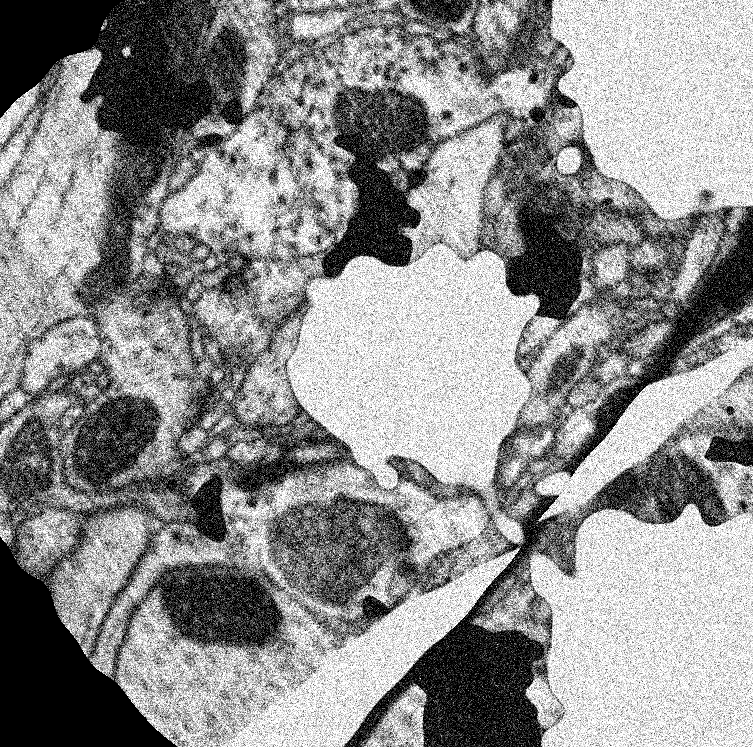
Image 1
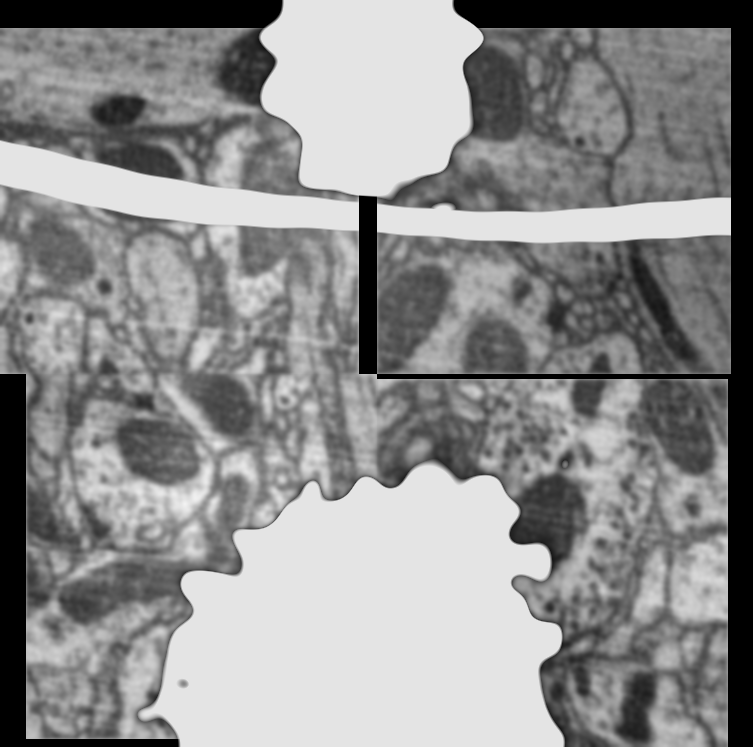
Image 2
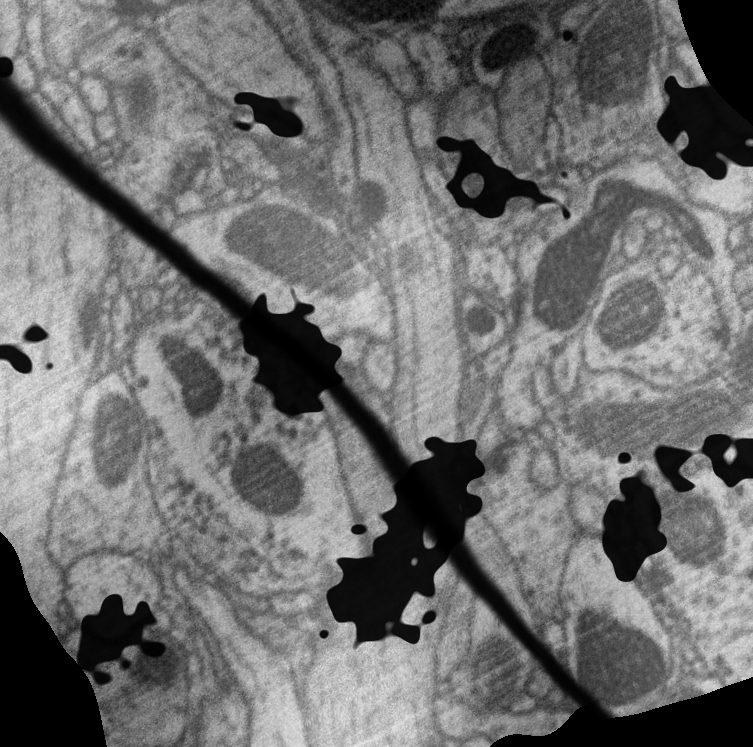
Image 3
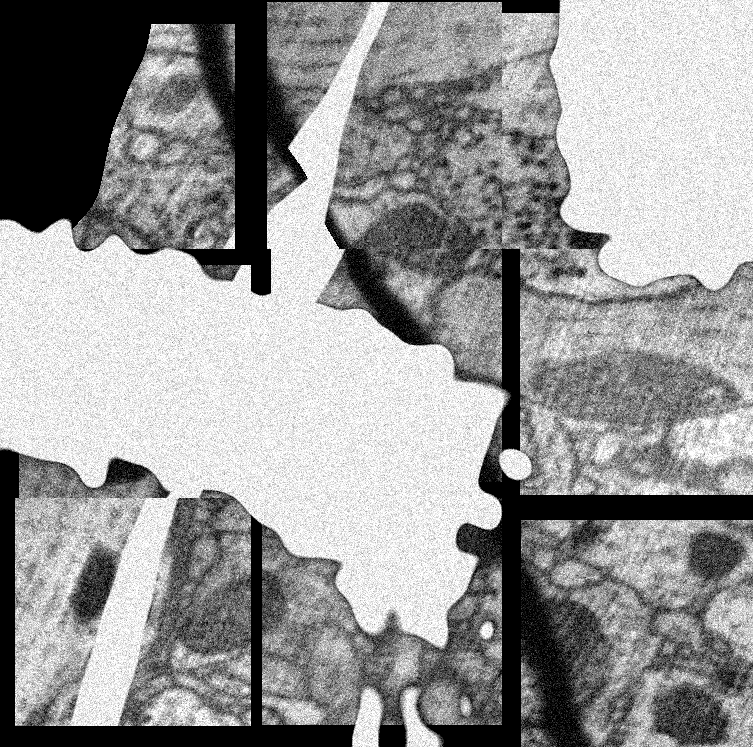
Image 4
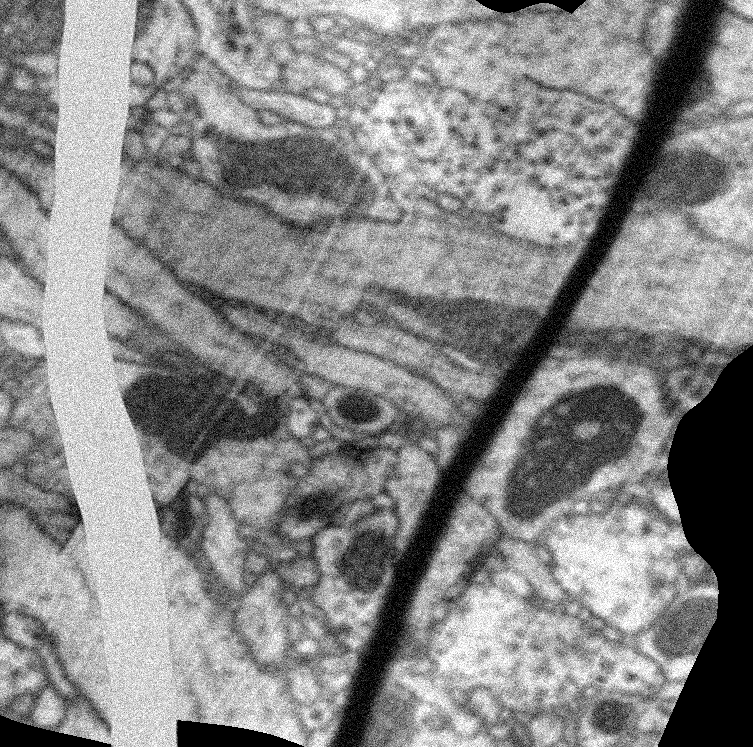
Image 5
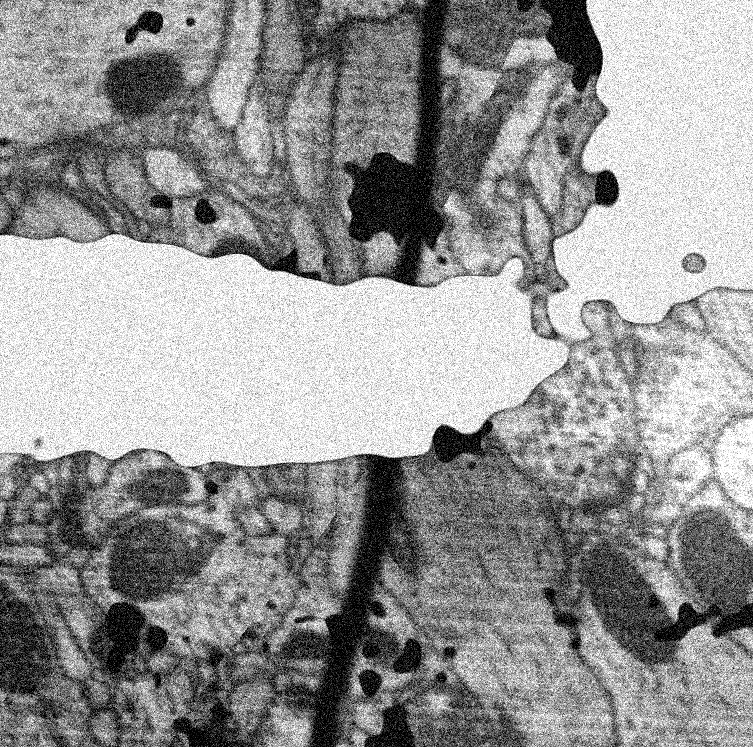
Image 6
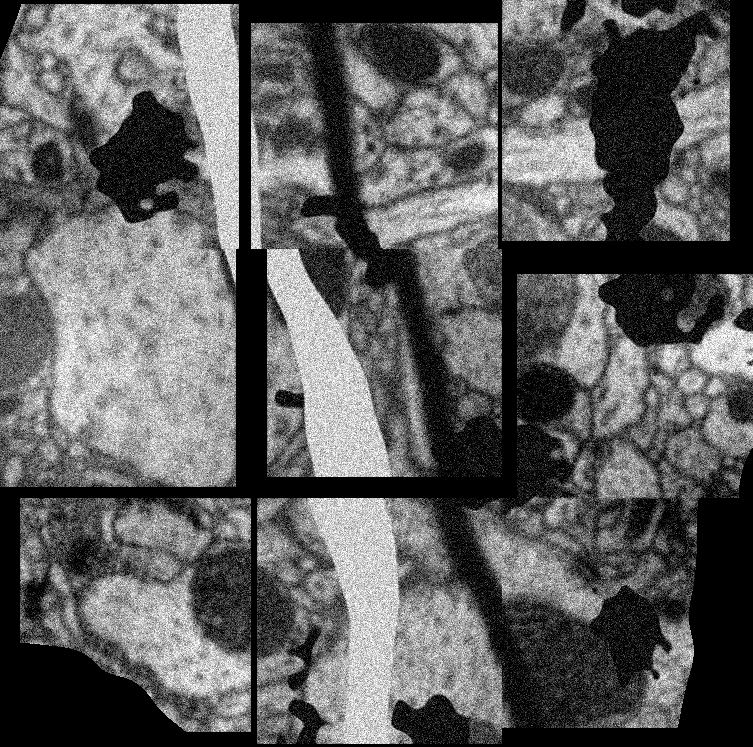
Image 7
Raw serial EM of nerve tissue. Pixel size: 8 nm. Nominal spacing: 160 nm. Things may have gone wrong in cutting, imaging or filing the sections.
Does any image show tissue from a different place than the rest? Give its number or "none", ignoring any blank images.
7

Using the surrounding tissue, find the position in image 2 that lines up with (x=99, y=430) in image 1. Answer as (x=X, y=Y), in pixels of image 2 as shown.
(x=505, y=95)

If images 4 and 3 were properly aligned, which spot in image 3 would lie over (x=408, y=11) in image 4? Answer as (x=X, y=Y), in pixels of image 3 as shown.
(x=21, y=311)

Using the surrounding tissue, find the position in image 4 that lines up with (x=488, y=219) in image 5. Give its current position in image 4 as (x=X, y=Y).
(x=554, y=282)

